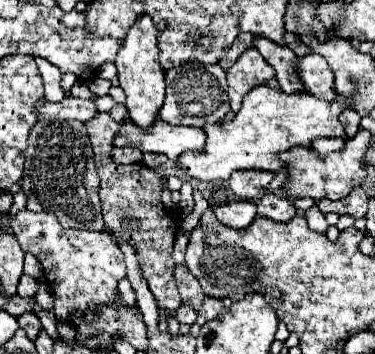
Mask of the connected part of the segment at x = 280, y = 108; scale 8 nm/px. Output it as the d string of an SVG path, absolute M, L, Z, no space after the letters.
M261 84L247 92L243 106L231 122L207 124L207 144L203 152L185 152L177 166L187 174L203 182L229 180L233 170L269 170L279 172L283 168L281 154L295 148L309 148L315 138L345 138L345 128L339 120L341 112L351 108L351 100L343 94L335 94L331 102L319 100L309 92L287 94L267 84Z

